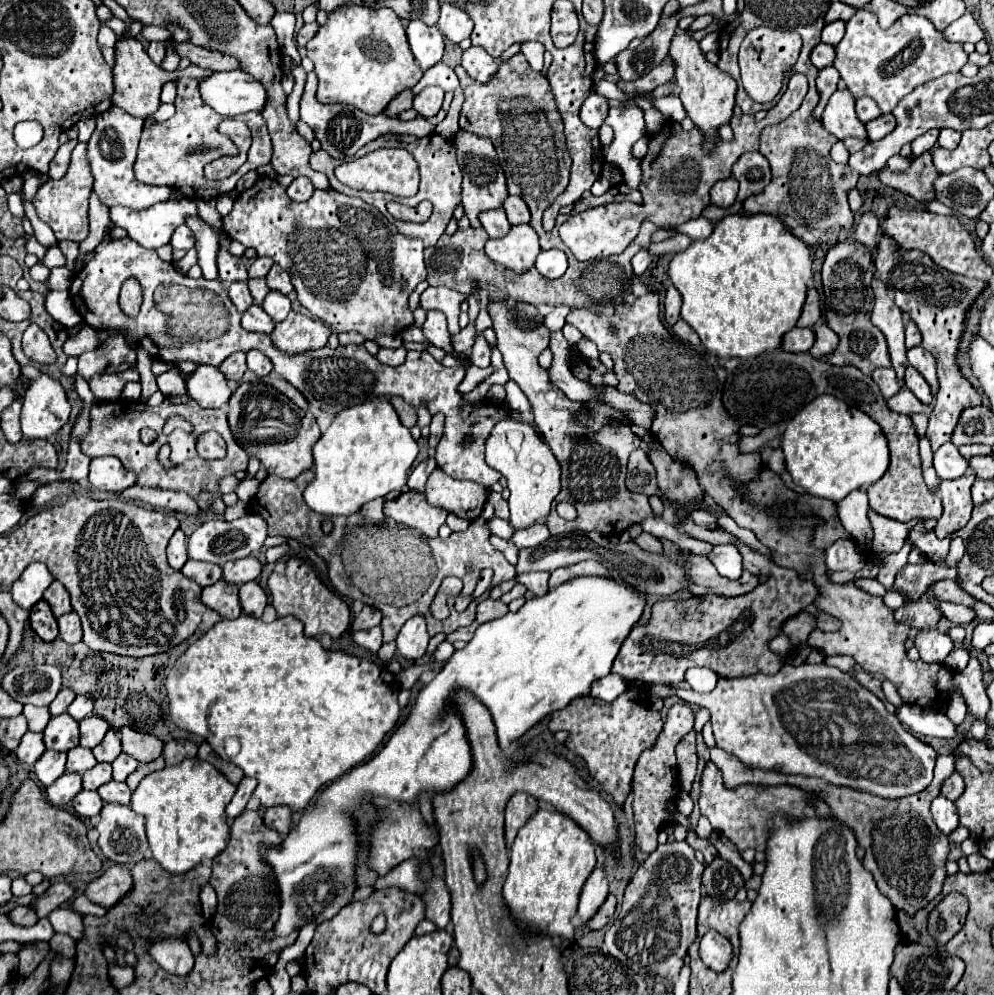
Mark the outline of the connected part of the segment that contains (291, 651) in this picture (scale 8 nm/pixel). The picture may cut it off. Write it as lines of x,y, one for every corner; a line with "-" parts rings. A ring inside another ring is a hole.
239,616
235,620
223,618
221,622
217,622
207,634
203,634
197,642
193,642
173,664
173,668
167,674
165,680
165,690
167,690
167,698
169,698
169,714
171,720
181,728
187,730
191,734
197,734
201,738
205,738
209,742
209,746
227,762
233,762
235,766
239,766
243,770
245,776
253,776
257,778
257,788
253,792
255,798
261,800
261,804
267,806
289,806
293,812
305,808
311,798
327,784
331,784
333,780
337,780
339,776
343,776
349,768
353,768
357,762
365,760
367,756
373,754
373,750
381,744
381,740
385,738
387,732
393,730
395,722
399,720
401,708
397,704
397,694
399,694
399,682
393,678
393,674
385,668
379,666
375,662
367,662
355,656
349,656
345,652
333,652
333,650
325,650
321,646
321,642
317,638
305,638
303,634
303,622
293,618
293,616
285,616
285,618
277,618
271,624
265,624
259,618
253,616

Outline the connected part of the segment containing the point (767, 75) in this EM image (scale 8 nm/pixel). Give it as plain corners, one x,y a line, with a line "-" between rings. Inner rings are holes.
765,26
751,30
739,50
739,68
745,92
755,102
773,102
773,98
779,94
783,86
785,74
793,70
799,50
801,50
801,36
795,32
777,32

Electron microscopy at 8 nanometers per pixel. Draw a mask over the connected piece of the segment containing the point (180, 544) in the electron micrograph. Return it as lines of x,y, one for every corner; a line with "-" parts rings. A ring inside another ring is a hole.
177,530
171,536
171,542
167,546
167,558
169,558
169,564
175,570
181,570
183,564
189,560
187,558
187,550
185,550
185,534
183,534
183,530

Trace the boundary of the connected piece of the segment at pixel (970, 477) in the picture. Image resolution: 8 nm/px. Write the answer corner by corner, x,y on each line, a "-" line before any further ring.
967,470
961,478
943,480
939,484
939,496
943,500
943,516
935,526
937,536
947,536
969,522
973,510
973,500
971,500
973,482
975,482
975,474

